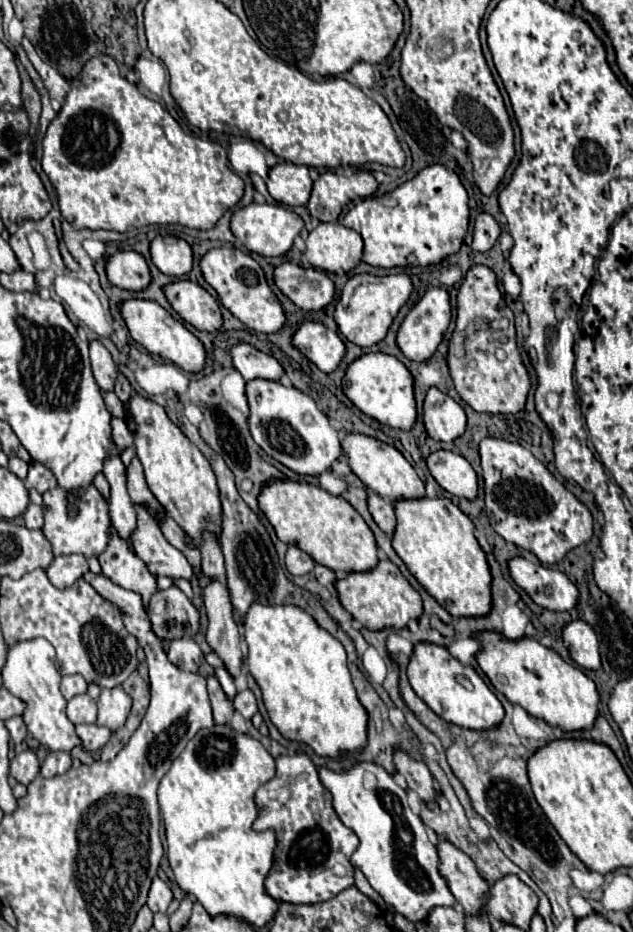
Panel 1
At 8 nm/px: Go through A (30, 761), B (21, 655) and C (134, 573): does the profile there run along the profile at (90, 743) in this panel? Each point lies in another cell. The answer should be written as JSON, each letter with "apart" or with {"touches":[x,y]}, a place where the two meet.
{"A":"apart","B":{"touches":[78,735]},"C":"apart"}

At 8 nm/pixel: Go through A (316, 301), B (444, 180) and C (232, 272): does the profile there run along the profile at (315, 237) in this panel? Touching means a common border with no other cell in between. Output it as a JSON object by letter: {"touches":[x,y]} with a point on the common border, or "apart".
{"A":{"touches":[317,268]},"B":{"touches":[357,233]},"C":"apart"}

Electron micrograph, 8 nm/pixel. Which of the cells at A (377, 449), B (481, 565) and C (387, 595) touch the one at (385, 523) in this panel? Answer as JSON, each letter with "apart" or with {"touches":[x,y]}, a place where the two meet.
{"A":{"touches":[381,495]},"B":{"touches":[395,520]},"C":"apart"}

